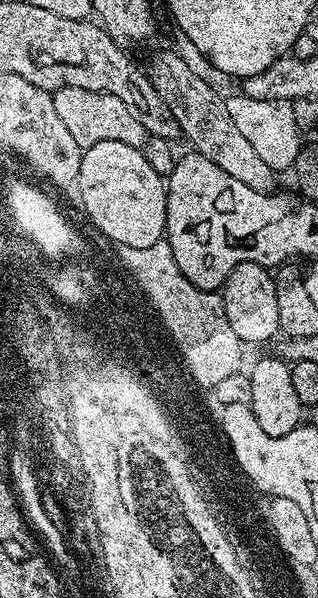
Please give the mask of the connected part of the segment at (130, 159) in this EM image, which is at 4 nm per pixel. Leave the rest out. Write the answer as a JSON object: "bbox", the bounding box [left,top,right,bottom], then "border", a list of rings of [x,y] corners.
{"bbox":[76,140,167,248],"border":[[[116,140],[87,147],[81,153],[76,190],[85,217],[111,243],[122,248],[148,248],[163,239],[167,183],[146,161],[139,147]]]}

